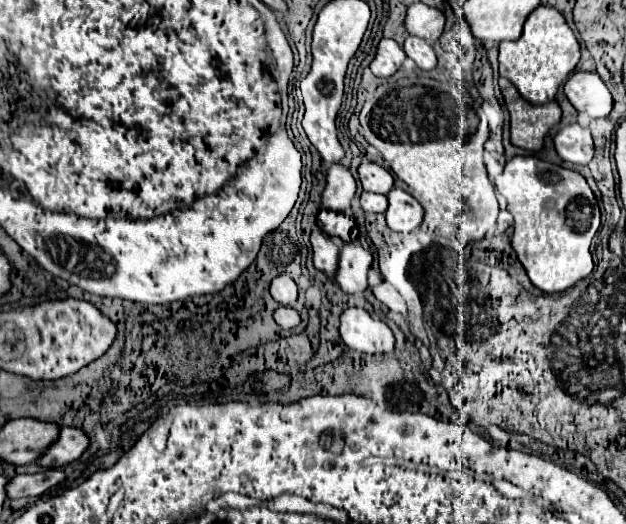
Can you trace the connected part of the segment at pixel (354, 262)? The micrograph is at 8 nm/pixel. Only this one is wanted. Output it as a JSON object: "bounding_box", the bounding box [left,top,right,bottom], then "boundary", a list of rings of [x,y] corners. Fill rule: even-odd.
{"bounding_box":[335,240,373,294],"boundary":[[[357,240],[345,242],[339,252],[339,266],[335,282],[347,294],[359,294],[367,288],[367,272],[373,264],[373,256]]]}

